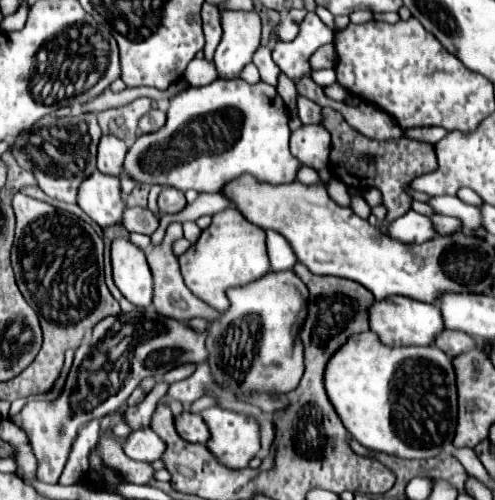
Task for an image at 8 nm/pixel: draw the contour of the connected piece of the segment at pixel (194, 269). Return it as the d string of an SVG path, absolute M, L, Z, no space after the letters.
M233 206L217 212L207 230L201 232L197 244L193 244L183 256L179 256L181 274L185 286L211 308L225 312L229 300L225 296L227 288L249 284L269 272L269 258L265 250L265 232L251 222L247 222Z

